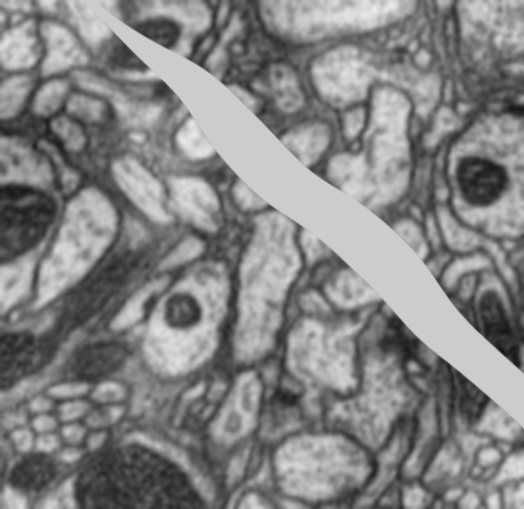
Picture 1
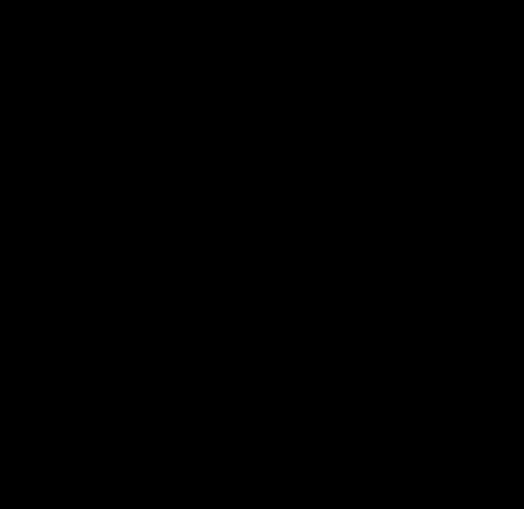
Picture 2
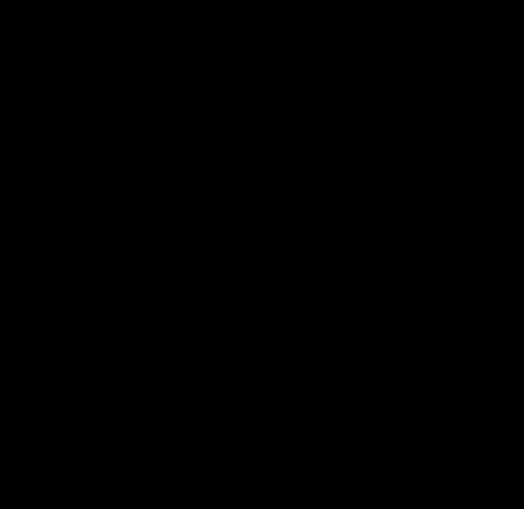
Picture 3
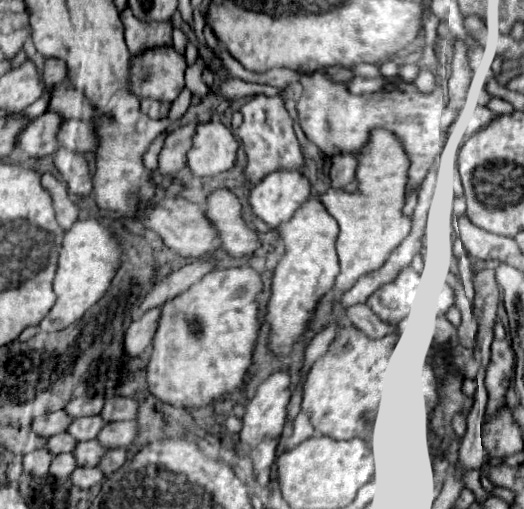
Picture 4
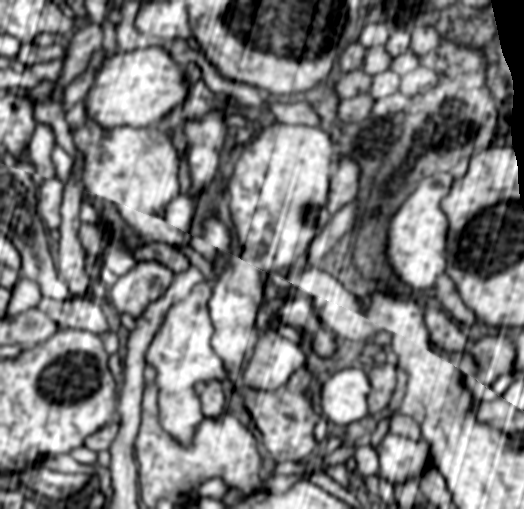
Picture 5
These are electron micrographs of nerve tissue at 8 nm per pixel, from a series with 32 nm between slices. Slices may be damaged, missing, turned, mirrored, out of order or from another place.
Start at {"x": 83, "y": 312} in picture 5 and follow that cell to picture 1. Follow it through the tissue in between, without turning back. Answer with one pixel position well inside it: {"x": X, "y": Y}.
{"x": 460, "y": 240}

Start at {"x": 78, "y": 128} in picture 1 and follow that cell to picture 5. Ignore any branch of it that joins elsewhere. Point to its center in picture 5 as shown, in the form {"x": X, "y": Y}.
{"x": 447, "y": 335}

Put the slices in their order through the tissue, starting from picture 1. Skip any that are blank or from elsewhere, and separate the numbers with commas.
1, 4, 5

